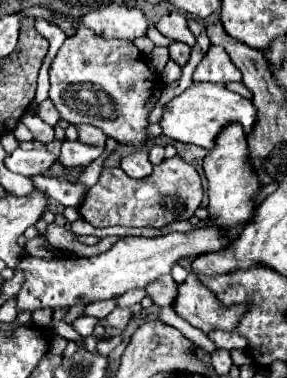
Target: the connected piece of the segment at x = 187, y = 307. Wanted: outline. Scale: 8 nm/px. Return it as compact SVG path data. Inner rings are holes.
M192 272L188 274L188 280L184 284L178 284L178 294L174 298L172 308L178 316L182 316L206 334L214 328L234 330L246 310L244 306L224 308Z

